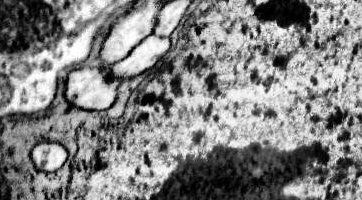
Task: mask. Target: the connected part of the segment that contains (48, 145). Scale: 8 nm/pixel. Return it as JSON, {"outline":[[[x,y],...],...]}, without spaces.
{"outline":[[[54,141],[38,143],[32,149],[32,161],[42,171],[58,171],[66,163],[66,159],[68,159],[68,151]]]}

